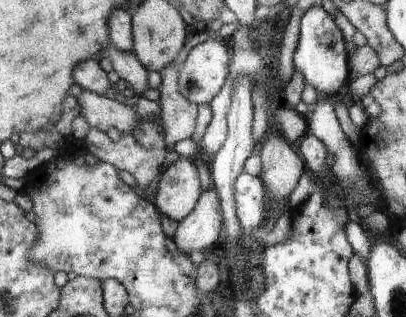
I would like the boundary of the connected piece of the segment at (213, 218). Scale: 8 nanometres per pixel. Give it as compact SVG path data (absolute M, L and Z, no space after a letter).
M216 190L203 191L196 207L178 224L172 240L186 256L223 240L223 214Z

